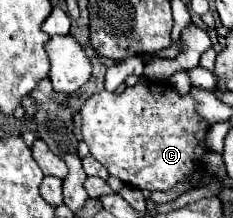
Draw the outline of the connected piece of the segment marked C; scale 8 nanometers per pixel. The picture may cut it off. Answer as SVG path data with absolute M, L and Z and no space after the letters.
M141 78L133 88L123 94L99 92L87 98L81 108L83 118L83 142L109 170L129 186L139 190L169 190L179 182L185 182L197 162L205 156L205 134L209 124L195 112L195 100L191 94L179 96L173 88L165 88L163 82L151 82Z

